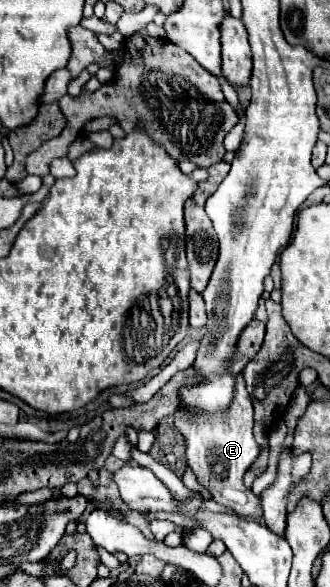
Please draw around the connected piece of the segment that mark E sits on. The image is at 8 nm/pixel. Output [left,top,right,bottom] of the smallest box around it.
[173,374,263,520]

